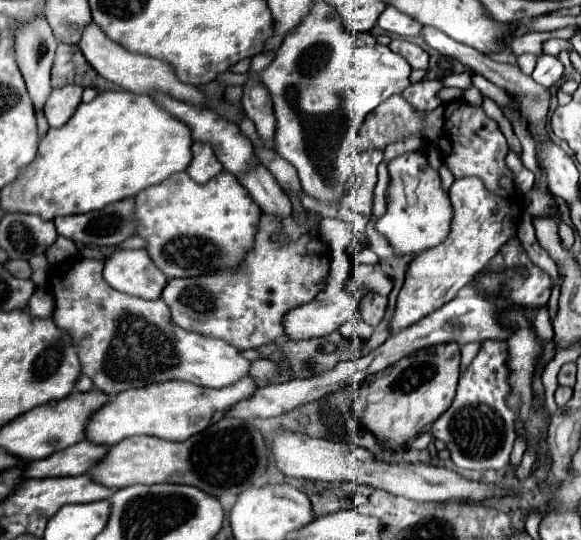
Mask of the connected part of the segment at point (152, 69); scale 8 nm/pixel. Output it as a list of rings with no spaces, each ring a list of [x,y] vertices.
[[[89,23],[83,29],[83,35],[79,39],[79,49],[85,55],[87,63],[105,79],[109,79],[111,83],[123,87],[125,91],[133,91],[133,93],[167,93],[179,101],[189,101],[195,105],[205,105],[207,107],[207,99],[205,95],[193,87],[193,85],[181,85],[181,81],[177,81],[177,77],[173,77],[173,71],[169,69],[169,65],[161,65],[161,61],[153,61],[151,57],[141,57],[137,53],[129,53],[127,49],[123,49],[119,43],[111,41],[99,25]]]

